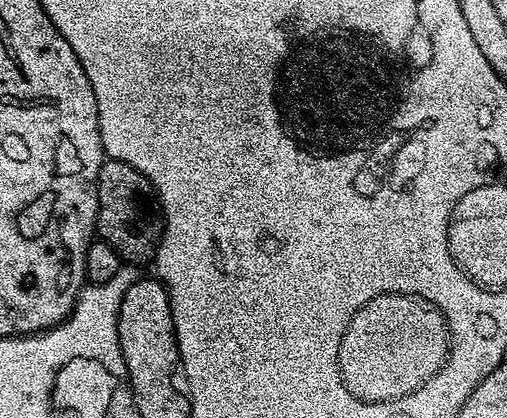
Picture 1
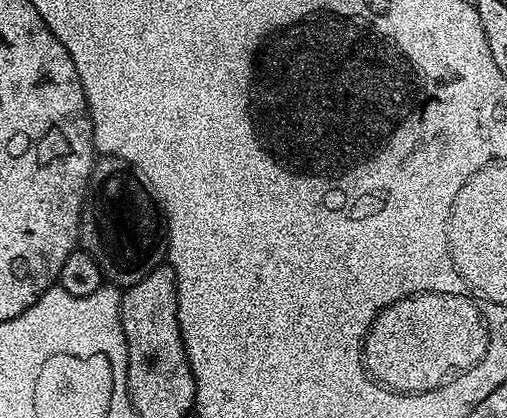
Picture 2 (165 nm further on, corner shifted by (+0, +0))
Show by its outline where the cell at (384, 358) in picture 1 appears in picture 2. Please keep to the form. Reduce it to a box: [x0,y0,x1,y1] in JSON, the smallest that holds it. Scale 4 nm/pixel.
[362,292,488,395]

